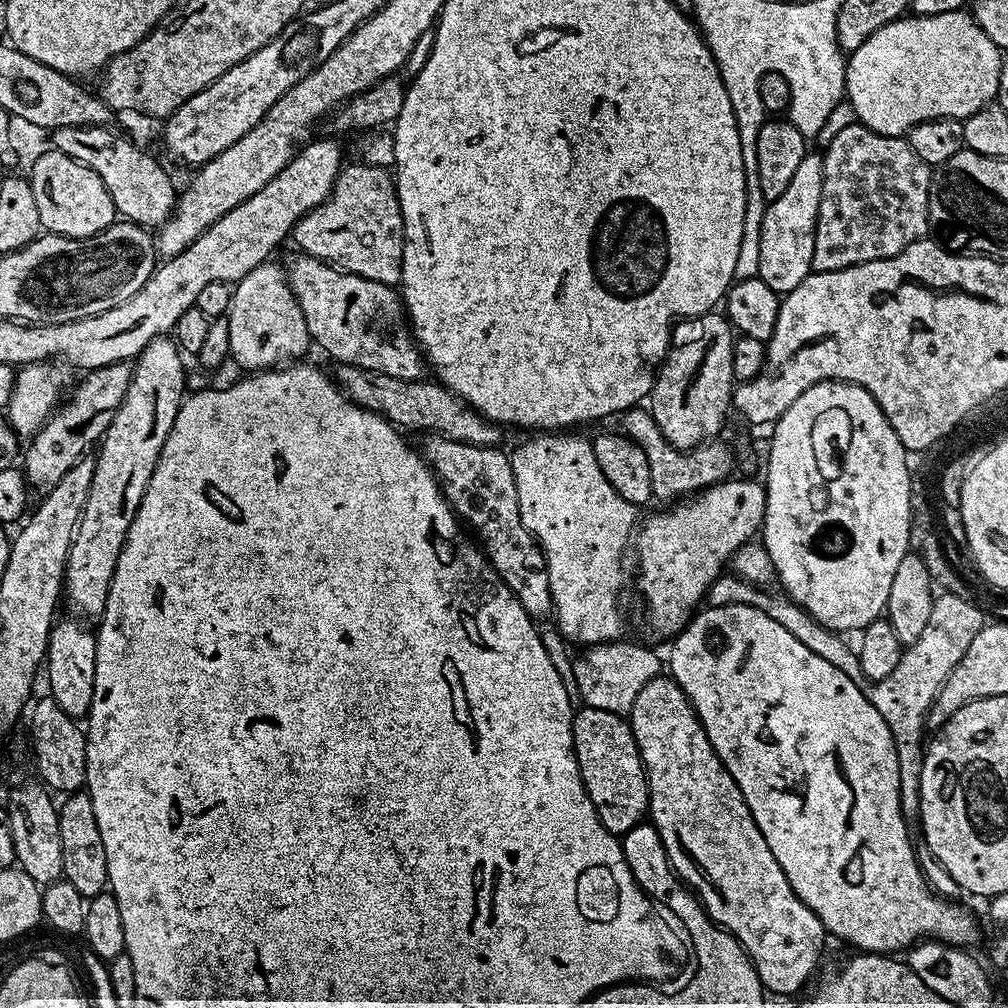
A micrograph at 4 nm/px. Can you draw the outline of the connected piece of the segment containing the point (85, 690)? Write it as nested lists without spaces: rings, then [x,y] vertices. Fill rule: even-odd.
[[[79,619],[64,620],[53,623],[52,633],[48,636],[48,654],[46,657],[46,669],[48,668],[48,688],[50,698],[66,710],[74,718],[87,717],[92,699],[94,698],[94,666],[96,665],[96,632],[88,629]]]

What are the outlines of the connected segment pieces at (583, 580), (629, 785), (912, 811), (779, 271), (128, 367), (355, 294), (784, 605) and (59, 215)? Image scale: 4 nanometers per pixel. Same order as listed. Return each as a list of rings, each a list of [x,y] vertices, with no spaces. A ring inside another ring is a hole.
[[[536,434],[533,440],[520,444],[516,449],[511,449],[510,459],[514,470],[514,486],[518,490],[518,514],[522,518],[522,526],[530,530],[530,534],[544,551],[544,565],[550,578],[550,594],[552,595],[552,611],[554,621],[560,627],[560,632],[568,640],[573,640],[579,646],[591,646],[593,644],[611,644],[621,639],[620,631],[624,628],[624,620],[620,617],[620,591],[624,588],[624,551],[629,551],[630,541],[638,528],[636,520],[637,505],[626,502],[610,482],[606,482],[606,474],[598,466],[598,458],[594,458],[592,440],[583,440],[580,436],[568,436],[572,434]]]
[[[581,707],[572,718],[572,741],[578,770],[594,810],[606,826],[617,834],[628,832],[649,815],[648,774],[640,757],[631,723],[606,710]]]
[[[941,591],[932,601],[930,619],[926,621],[926,626],[922,630],[922,635],[918,637],[918,642],[907,645],[904,653],[900,655],[898,666],[894,666],[894,671],[886,674],[886,678],[875,681],[867,689],[869,702],[874,706],[874,710],[878,710],[878,714],[882,714],[882,718],[886,718],[886,726],[890,726],[890,734],[894,738],[894,750],[898,754],[900,809],[906,822],[907,836],[912,842],[916,860],[920,866],[928,861],[924,828],[920,822],[920,790],[926,748],[924,732],[926,733],[928,723],[928,711],[932,703],[936,701],[936,695],[942,682],[946,682],[946,678],[950,678],[950,670],[954,670],[954,666],[958,666],[958,662],[962,662],[962,654],[966,654],[970,642],[974,642],[974,634],[978,634],[978,630],[983,628],[986,623],[986,617],[970,601],[968,596]]]
[[[805,151],[802,163],[798,165],[790,186],[782,198],[771,201],[764,209],[762,218],[762,242],[758,246],[759,278],[777,294],[787,294],[798,286],[812,271],[816,219],[822,202],[822,178],[824,157],[819,151]]]
[[[125,362],[85,371],[84,381],[81,384],[79,381],[71,389],[67,399],[48,417],[40,431],[31,437],[29,444],[32,445],[28,453],[22,456],[22,471],[34,485],[35,491],[37,488],[37,493],[43,494],[49,488],[58,486],[58,482],[62,482],[62,474],[66,474],[66,470],[70,470],[70,466],[79,460],[85,459],[89,455],[88,447],[92,443],[93,447],[103,437],[112,415],[126,398],[126,390],[132,381],[132,369],[133,365]]]
[[[292,250],[282,260],[282,267],[288,274],[288,285],[302,310],[302,318],[306,318],[311,343],[333,356],[337,365],[378,370],[378,374],[403,380],[419,380],[425,375],[424,353],[412,334],[403,299],[393,285],[343,272],[299,250]]]
[[[721,574],[721,576],[708,587],[706,597],[707,607],[717,608],[718,606],[726,606],[727,604],[741,604],[742,606],[754,606],[758,610],[762,610],[770,618],[774,618],[774,622],[778,622],[778,626],[783,626],[786,630],[790,630],[790,634],[794,634],[794,638],[798,638],[798,642],[802,642],[802,646],[806,646],[806,650],[810,650],[810,654],[818,654],[818,658],[830,662],[830,666],[838,666],[838,670],[842,670],[842,674],[846,674],[846,678],[860,682],[864,680],[862,674],[862,666],[860,665],[860,657],[857,649],[847,644],[845,637],[839,632],[831,632],[829,628],[823,628],[817,620],[813,618],[809,612],[805,612],[793,600],[780,594],[777,596],[767,596],[763,587],[751,584],[742,579],[741,576],[735,574]]]
[[[47,150],[32,164],[30,179],[38,205],[41,229],[53,236],[90,238],[117,223],[118,213],[102,178],[82,162],[55,150]]]

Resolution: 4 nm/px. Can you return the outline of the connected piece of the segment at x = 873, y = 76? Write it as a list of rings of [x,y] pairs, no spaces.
[[[967,11],[947,12],[946,14],[934,14],[933,16],[914,16],[905,14],[899,20],[890,22],[882,26],[858,50],[854,50],[847,57],[844,69],[844,86],[846,89],[847,103],[852,103],[852,108],[856,111],[855,119],[859,123],[866,125],[870,130],[874,130],[883,136],[904,136],[914,126],[918,126],[927,120],[937,120],[938,118],[950,118],[951,120],[965,120],[970,114],[982,110],[986,105],[993,103],[997,99],[1000,91],[1000,57],[1002,49],[994,46],[990,38],[977,26],[975,18]]]

